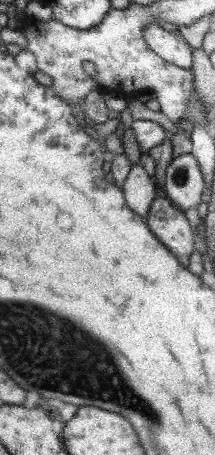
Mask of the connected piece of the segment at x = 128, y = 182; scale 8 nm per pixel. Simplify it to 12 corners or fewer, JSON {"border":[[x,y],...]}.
{"border":[[136,164],[123,179],[126,203],[141,217],[159,194]]}

